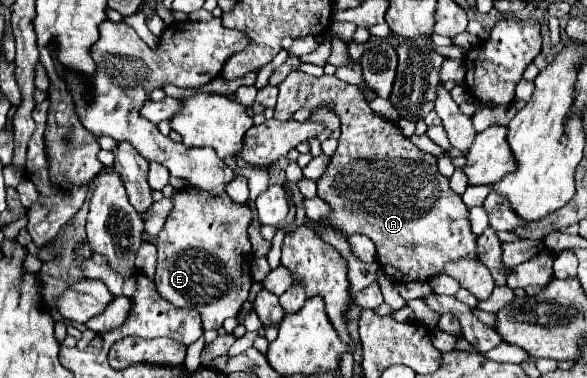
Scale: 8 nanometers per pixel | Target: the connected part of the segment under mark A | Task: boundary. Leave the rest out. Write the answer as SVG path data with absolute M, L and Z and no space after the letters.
M294 71L280 83L278 89L280 89L280 95L274 111L274 119L278 121L290 119L302 107L310 111L328 107L340 119L342 135L338 139L338 149L330 157L330 163L324 175L316 179L318 197L324 199L332 209L332 213L322 219L324 225L332 227L344 237L350 237L356 233L370 237L370 241L376 245L378 265L388 277L392 277L398 283L400 283L398 275L402 279L408 279L408 283L426 281L434 275L440 275L446 261L458 261L464 257L476 259L476 235L470 231L468 209L466 205L462 205L462 197L450 189L448 179L438 173L436 159L420 151L416 145L412 145L400 133L396 123L378 117L368 107L362 93L354 85L348 85L336 79L334 75L312 77L302 71Z

